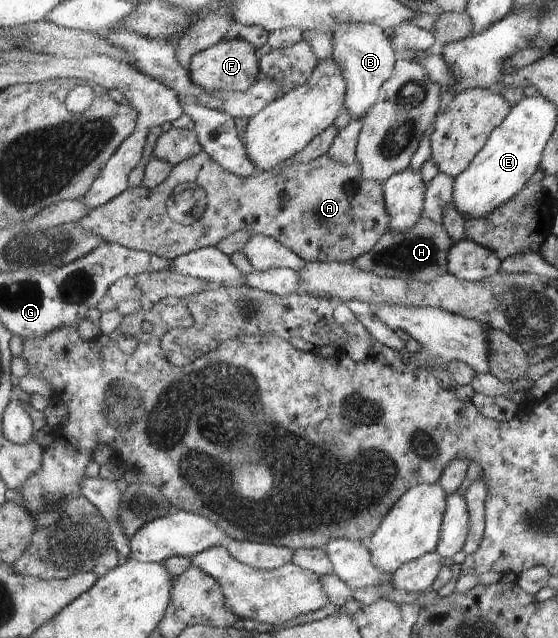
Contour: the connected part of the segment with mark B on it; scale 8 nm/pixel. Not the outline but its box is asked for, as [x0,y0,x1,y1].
[332,24,399,120]

